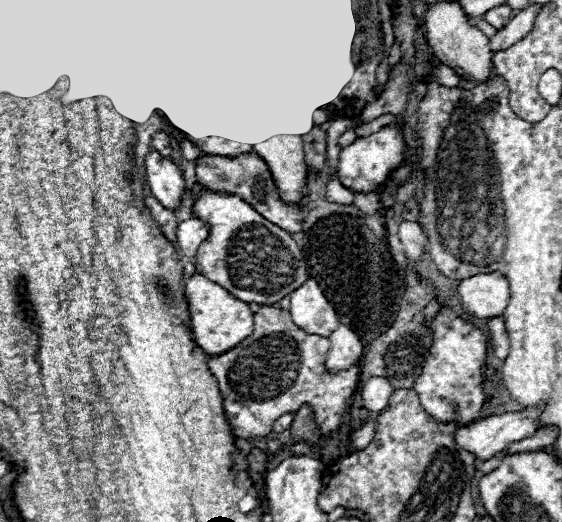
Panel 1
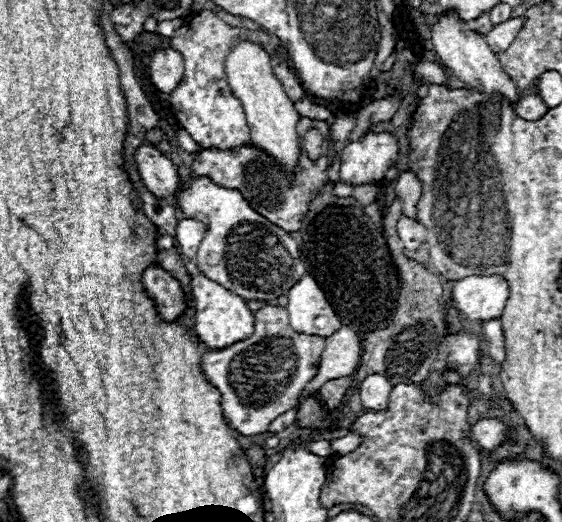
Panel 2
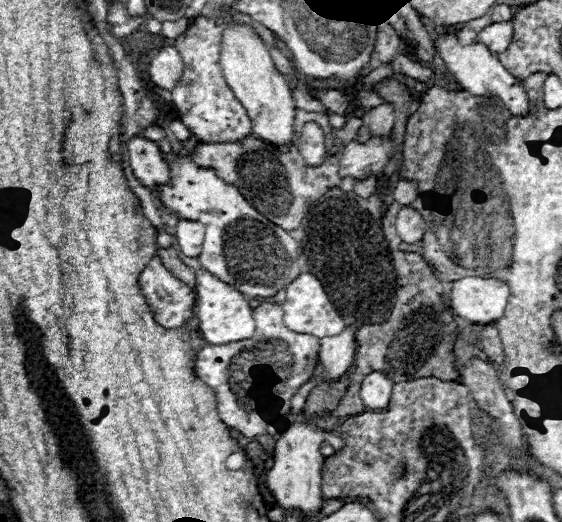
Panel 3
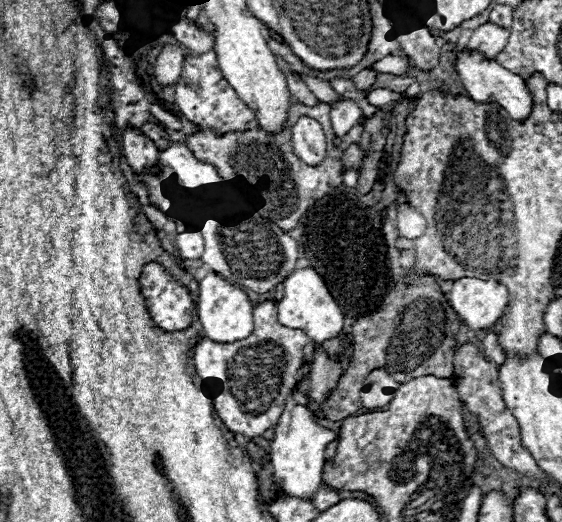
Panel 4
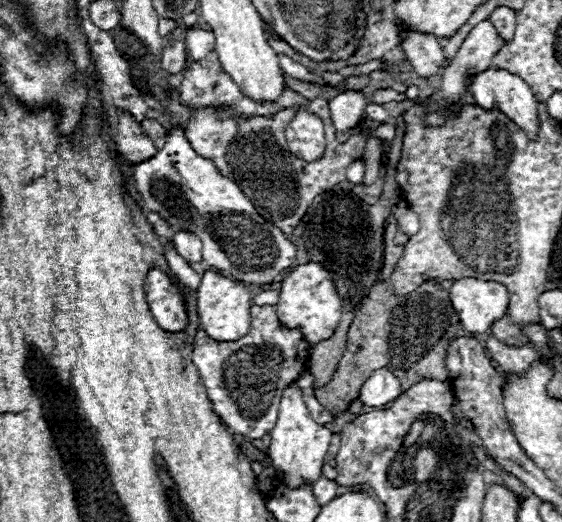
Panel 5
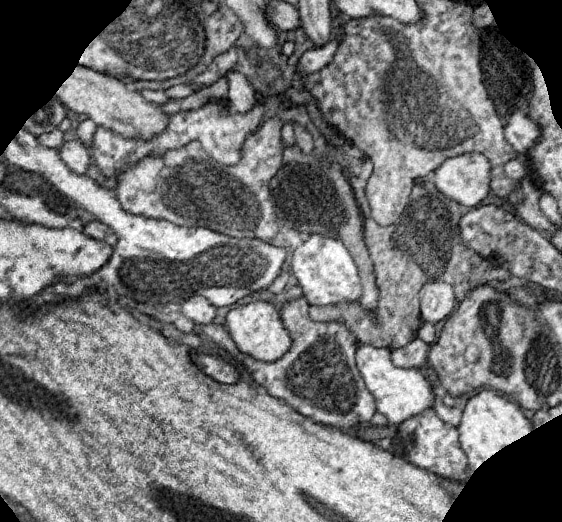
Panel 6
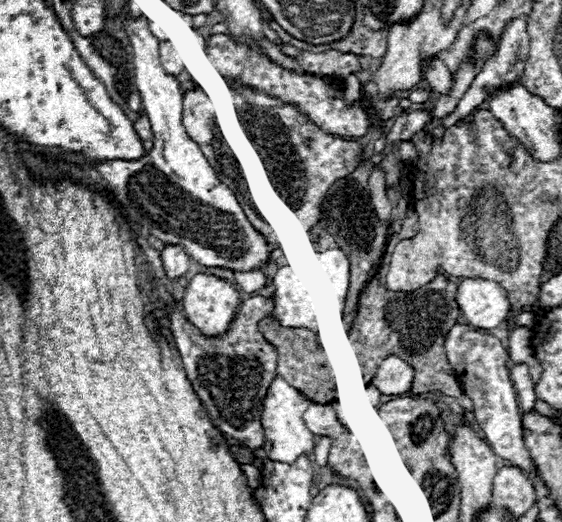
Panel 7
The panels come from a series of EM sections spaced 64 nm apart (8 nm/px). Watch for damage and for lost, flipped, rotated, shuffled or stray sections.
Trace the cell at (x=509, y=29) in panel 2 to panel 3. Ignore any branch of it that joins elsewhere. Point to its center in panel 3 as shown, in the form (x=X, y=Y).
(x=497, y=37)

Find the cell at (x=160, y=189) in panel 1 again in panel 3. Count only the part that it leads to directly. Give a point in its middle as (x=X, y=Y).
(x=148, y=163)

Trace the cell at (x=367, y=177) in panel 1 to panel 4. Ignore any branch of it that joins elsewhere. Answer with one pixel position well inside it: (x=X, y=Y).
(x=353, y=159)

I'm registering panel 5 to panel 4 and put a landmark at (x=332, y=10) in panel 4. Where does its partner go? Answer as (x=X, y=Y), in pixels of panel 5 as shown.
(x=332, y=10)

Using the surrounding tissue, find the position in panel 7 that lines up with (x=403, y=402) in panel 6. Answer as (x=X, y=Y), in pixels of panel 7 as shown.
(x=287, y=452)

